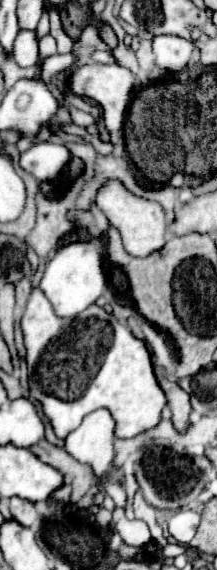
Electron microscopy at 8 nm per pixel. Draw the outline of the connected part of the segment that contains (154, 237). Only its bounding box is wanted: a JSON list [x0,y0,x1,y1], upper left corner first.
[96,182,166,258]

